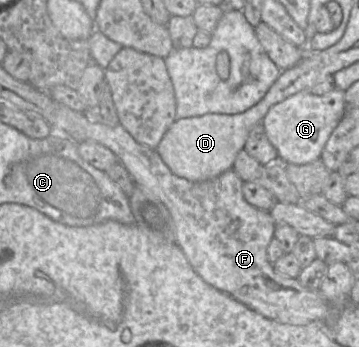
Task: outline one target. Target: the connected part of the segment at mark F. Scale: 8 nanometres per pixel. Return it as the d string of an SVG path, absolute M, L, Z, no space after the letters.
M54 101L55 103L55 114L52 115L51 124L57 128L64 129L70 136L76 141L94 141L98 144L101 144L108 149L110 149L120 160L123 166L127 169L134 181L150 191L154 196L156 196L168 209L170 218L171 218L171 230L173 230L172 240L180 247L185 257L187 258L189 264L192 266L194 271L210 286L230 295L234 299L243 303L253 311L264 316L267 319L289 325L306 325L313 321L326 321L329 320L331 316L332 306L331 304L319 293L319 291L311 291L304 288L296 278L288 278L274 270L273 264L268 260L267 249L270 245L276 228L276 222L273 217L270 215L269 211L264 211L250 205L244 198L242 187L244 181L233 171L229 170L223 174L215 177L213 179L204 180L204 181L190 181L182 177L175 175L169 167L164 163L159 153L155 148L150 148L148 146L140 144L136 141L131 134L119 123L116 125L107 125L98 121L90 120L84 112L75 111L59 102Z

